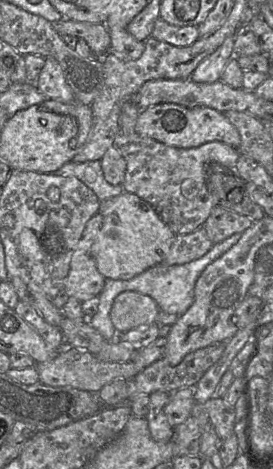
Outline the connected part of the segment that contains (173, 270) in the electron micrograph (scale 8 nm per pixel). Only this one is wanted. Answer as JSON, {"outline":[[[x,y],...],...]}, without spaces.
{"outline":[[[242,233],[233,234],[222,242],[214,244],[212,248],[201,258],[182,265],[165,265],[162,263],[145,270],[129,280],[106,278],[104,288],[98,296],[99,306],[97,312],[91,318],[87,318],[90,325],[95,328],[107,341],[116,340],[118,332],[111,321],[110,311],[116,296],[124,291],[136,291],[146,294],[156,301],[161,311],[181,316],[192,306],[194,302],[195,285],[202,272],[209,264],[221,257],[232,246],[234,246],[240,240],[241,236]]]}

